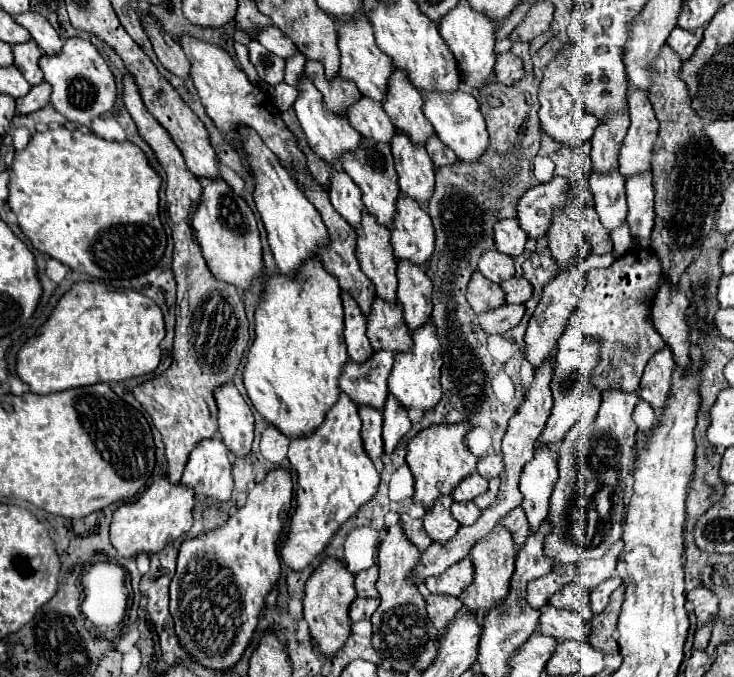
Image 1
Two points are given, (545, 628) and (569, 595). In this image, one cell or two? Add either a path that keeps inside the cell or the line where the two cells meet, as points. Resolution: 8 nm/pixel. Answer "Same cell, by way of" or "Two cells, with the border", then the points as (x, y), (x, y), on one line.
Two cells, with the border (548, 603), (552, 604), (552, 606), (555, 606), (556, 608), (577, 612), (586, 622), (591, 623)

